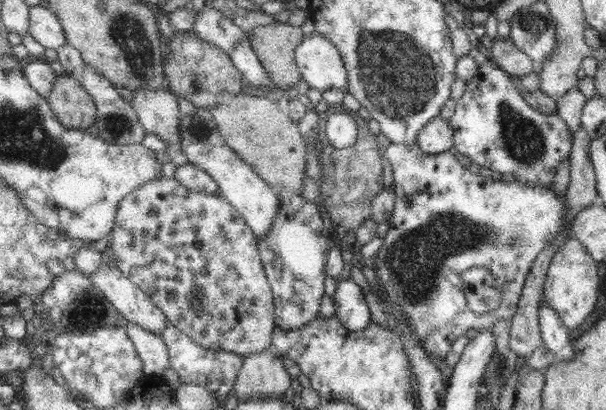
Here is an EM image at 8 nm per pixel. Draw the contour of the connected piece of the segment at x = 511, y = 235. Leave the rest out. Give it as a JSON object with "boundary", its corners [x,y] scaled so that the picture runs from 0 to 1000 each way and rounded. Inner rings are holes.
{"boundary":[[[642,351],[632,371],[632,385],[639,390],[645,407],[649,429],[649,461],[650,461],[650,495],[647,507],[645,534],[640,539],[642,556],[632,576],[632,590],[629,605],[609,637],[609,646],[620,668],[622,688],[632,702],[635,722],[649,741],[657,746],[657,754],[667,766],[667,773],[675,783],[685,812],[686,827],[693,834],[700,854],[708,863],[711,873],[733,876],[733,868],[741,854],[743,839],[756,820],[764,820],[774,800],[784,805],[809,802],[820,783],[832,780],[840,783],[845,766],[851,759],[853,734],[858,720],[858,702],[863,698],[866,676],[873,663],[883,627],[899,605],[904,595],[909,595],[917,580],[921,568],[929,559],[932,549],[934,498],[929,480],[917,480],[913,456],[906,451],[898,456],[878,456],[865,451],[855,439],[845,444],[828,444],[822,439],[812,439],[809,432],[799,432],[774,420],[774,415],[764,407],[748,380],[746,368],[728,371],[726,376],[700,376],[686,356],[686,351]],[[777,651],[802,654],[818,683],[822,698],[825,698],[825,722],[837,739],[823,744],[818,754],[799,761],[797,766],[784,766],[769,749],[769,732],[762,710],[762,688],[759,668]]]}

